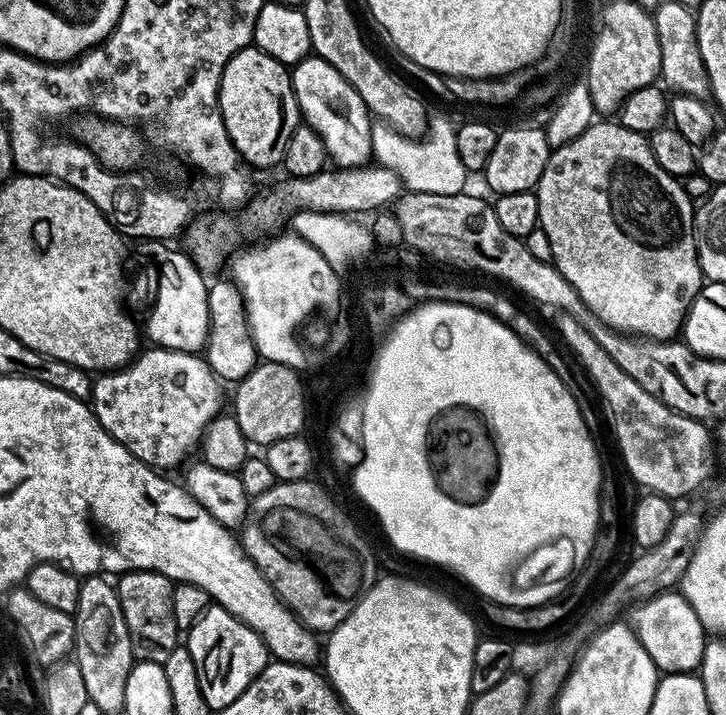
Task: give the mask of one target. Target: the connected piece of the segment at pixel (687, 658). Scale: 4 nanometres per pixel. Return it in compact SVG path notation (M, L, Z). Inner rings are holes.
M679 591L659 592L648 600L639 601L632 610L630 627L638 642L642 642L646 654L650 654L656 669L664 674L695 673L699 669L706 643L706 629Z

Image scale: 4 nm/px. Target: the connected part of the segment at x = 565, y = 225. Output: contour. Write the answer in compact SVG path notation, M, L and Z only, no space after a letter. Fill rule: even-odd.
M594 122L569 144L552 150L552 156L546 162L546 170L542 170L542 178L534 189L538 198L538 218L540 219L538 227L544 231L546 238L550 238L551 263L556 265L562 278L566 278L566 282L570 282L570 286L578 290L582 302L586 302L589 310L598 314L602 322L606 322L606 326L625 334L645 336L651 340L671 340L681 331L688 307L705 283L704 271L700 269L696 249L694 200L692 204L687 190L680 185L683 183L677 177L670 175L660 165L658 158L654 158L649 137L645 133L630 130L618 122L600 123Z

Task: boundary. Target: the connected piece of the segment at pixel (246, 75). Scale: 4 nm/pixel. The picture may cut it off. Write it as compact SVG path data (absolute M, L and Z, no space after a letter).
M244 48L222 70L220 113L222 122L226 122L226 134L230 134L230 142L234 142L241 161L253 169L272 168L275 164L277 167L284 159L290 134L294 134L302 120L291 71L260 48Z

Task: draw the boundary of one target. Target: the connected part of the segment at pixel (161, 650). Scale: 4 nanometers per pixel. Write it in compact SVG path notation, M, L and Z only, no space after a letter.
M125 572L115 581L115 590L121 602L122 618L126 622L126 630L132 636L135 647L139 649L147 659L157 662L163 661L169 652L178 647L179 638L182 636L182 629L178 622L174 622L174 594L172 589L174 581L166 578L161 572Z

